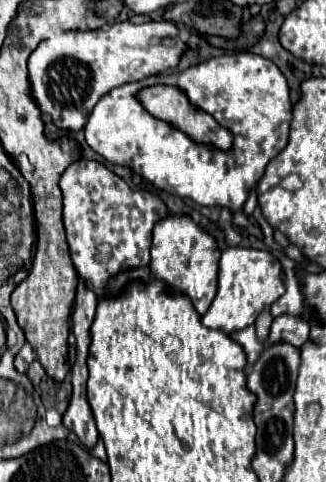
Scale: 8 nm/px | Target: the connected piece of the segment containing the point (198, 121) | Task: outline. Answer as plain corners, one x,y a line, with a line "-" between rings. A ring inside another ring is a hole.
155,85
139,91
139,101
143,101
143,107
165,121
171,121
177,129
183,129
193,141
199,143
213,143
219,149
231,147
231,133
223,127
217,127
211,135
211,121
213,117
191,107
187,97
179,93
179,89
169,85

